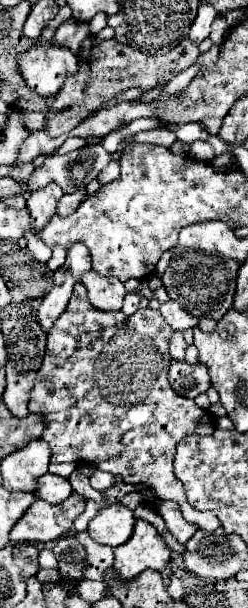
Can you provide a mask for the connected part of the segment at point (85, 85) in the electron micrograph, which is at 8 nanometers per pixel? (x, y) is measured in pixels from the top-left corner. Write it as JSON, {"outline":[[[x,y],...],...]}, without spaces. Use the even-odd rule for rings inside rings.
{"outline":[[[88,35],[78,51],[78,71],[66,79],[62,91],[54,97],[50,109],[46,111],[44,133],[50,137],[68,133],[80,121],[84,121],[92,111],[96,111],[104,101],[112,99],[120,91],[130,87],[140,87],[142,91],[148,91],[156,85],[168,83],[176,73],[190,67],[198,57],[200,57],[200,49],[190,39],[180,41],[164,55],[146,55],[116,39],[102,41],[96,35]]]}

